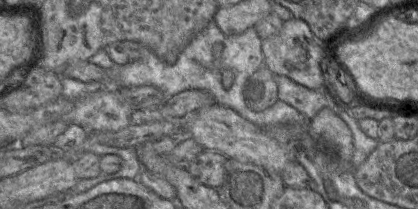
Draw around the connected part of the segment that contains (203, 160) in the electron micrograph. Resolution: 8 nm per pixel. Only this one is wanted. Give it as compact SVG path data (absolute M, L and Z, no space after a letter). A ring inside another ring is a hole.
M203 150L186 169L200 183L220 190L224 182L227 160L221 153Z

